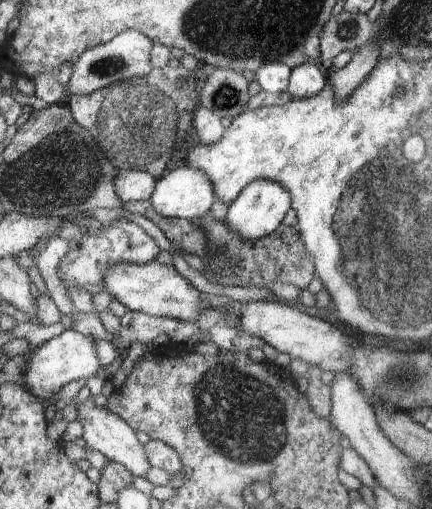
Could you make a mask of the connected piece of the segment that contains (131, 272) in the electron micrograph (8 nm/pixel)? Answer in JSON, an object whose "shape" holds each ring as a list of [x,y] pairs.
{"shape":[[[155,261],[144,265],[121,263],[111,267],[106,274],[105,290],[122,303],[128,313],[139,311],[152,317],[171,317],[197,323],[203,311],[212,309],[203,300],[203,294],[192,286],[191,281],[183,278],[174,266]]]}

